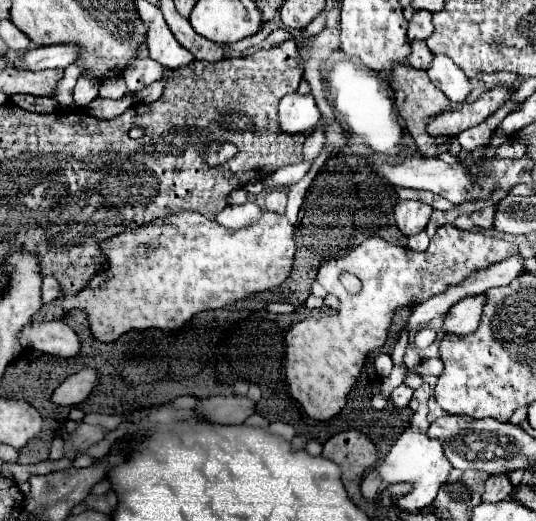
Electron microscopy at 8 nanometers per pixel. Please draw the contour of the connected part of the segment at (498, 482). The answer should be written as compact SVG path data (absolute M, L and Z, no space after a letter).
M505 474L499 476L489 476L487 484L485 484L485 494L483 500L485 502L499 502L499 500L507 500L511 496L511 482Z

